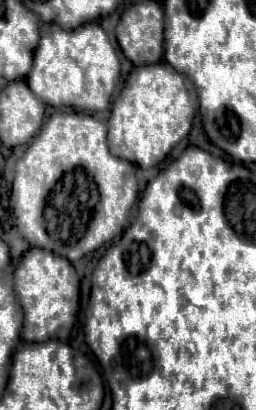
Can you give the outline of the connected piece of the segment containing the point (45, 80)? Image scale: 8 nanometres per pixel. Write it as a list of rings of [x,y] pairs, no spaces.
[[[41,23],[41,41],[33,69],[27,75],[29,89],[47,105],[73,107],[77,111],[105,111],[119,79],[119,59],[107,33],[97,23],[65,31],[55,23]]]

